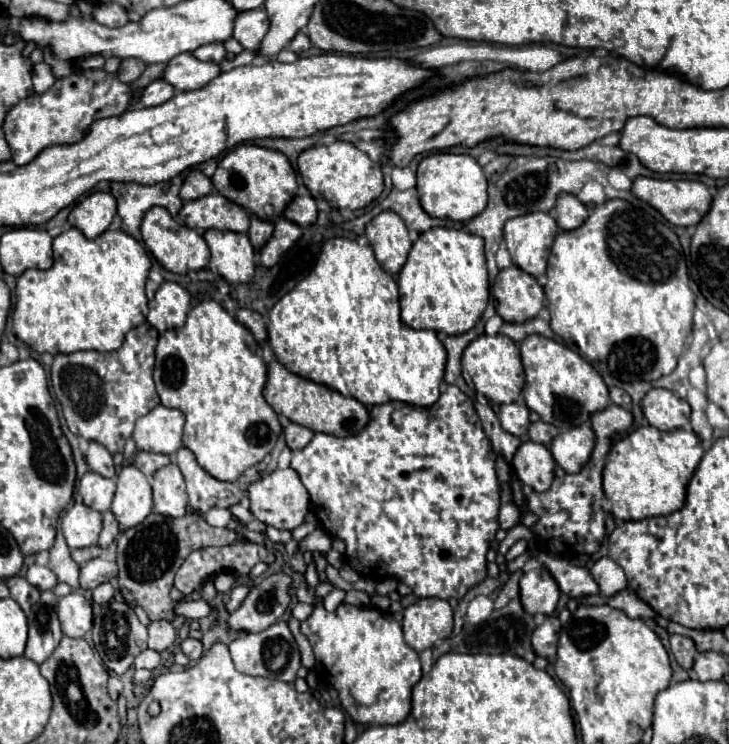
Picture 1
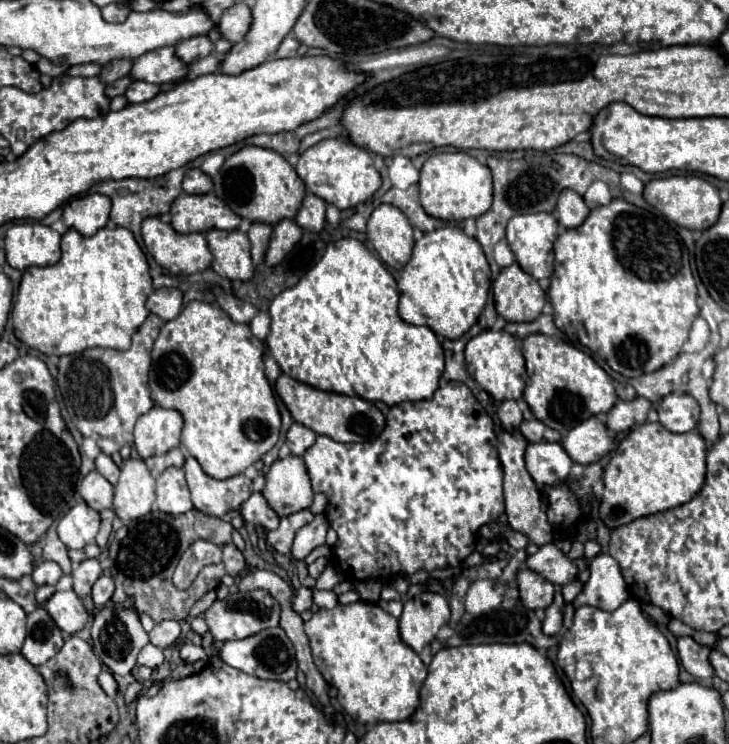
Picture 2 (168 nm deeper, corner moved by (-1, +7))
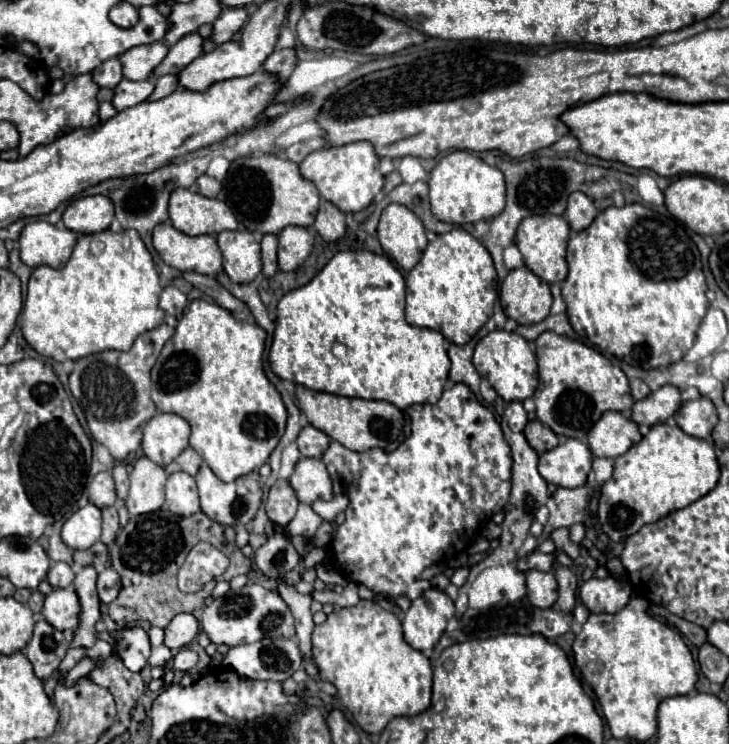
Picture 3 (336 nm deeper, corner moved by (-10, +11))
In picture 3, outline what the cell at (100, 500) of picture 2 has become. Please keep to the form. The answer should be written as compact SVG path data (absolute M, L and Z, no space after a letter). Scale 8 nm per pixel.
M109 471L97 473L89 483L89 503L103 509L103 507L115 505L115 501L117 501L117 495L115 495L115 485L113 485L111 473Z

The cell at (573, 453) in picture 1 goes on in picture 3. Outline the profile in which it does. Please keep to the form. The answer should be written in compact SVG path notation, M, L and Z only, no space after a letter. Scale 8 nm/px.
M617 411L603 413L601 421L593 425L589 431L589 447L593 451L593 457L619 457L623 455L631 445L641 441L641 433L637 423Z

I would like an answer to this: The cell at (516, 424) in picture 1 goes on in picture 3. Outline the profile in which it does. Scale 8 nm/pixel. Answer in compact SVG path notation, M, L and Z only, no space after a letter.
M513 401L513 403L507 405L505 419L507 419L513 433L523 431L523 427L527 425L527 413L525 413L525 409L523 409L523 405L519 401Z

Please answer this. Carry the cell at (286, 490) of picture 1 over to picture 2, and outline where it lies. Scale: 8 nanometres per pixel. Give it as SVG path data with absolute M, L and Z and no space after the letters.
M296 455L274 461L266 473L262 495L268 501L268 507L278 513L278 517L288 517L308 509L314 493L304 469L304 461L300 461Z

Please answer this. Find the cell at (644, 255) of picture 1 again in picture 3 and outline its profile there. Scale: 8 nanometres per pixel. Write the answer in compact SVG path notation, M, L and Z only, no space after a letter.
M633 203L633 205L625 205L625 207L607 207L605 211L601 211L595 221L583 229L581 233L573 233L567 245L567 263L569 263L569 275L563 281L563 299L567 303L567 315L569 321L573 325L573 329L577 331L577 335L585 341L589 341L593 347L597 347L601 353L609 353L615 355L617 359L625 361L631 367L641 367L641 369L655 369L655 367L667 367L671 363L677 363L683 359L683 355L691 349L691 345L695 343L695 333L697 327L701 323L701 319L705 317L707 309L709 309L709 301L705 297L707 291L707 283L705 283L705 275L703 275L703 267L701 267L701 257L697 251L697 245L691 241L691 237L687 235L685 227L673 219L673 217L661 217L659 213L655 213L653 209Z

